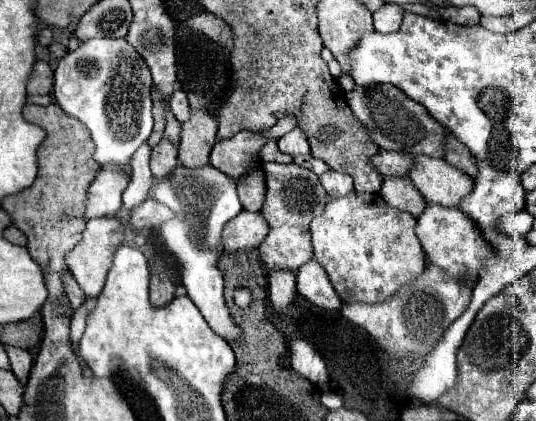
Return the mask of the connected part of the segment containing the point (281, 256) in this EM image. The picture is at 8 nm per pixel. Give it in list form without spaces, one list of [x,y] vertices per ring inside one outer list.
[[[265,162],[263,172],[267,182],[267,198],[263,202],[261,214],[269,224],[269,234],[259,246],[259,260],[269,272],[297,270],[313,258],[309,222],[313,220],[313,216],[319,216],[323,212],[325,204],[329,202],[329,196],[319,184],[319,176],[297,164]]]

